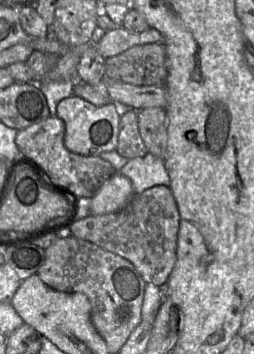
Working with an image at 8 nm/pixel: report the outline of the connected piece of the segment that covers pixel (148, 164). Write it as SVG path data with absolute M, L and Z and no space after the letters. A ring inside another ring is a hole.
M148 152L142 157L128 159L127 163L115 172L131 181L135 194L157 185L170 187L170 178L164 161Z

